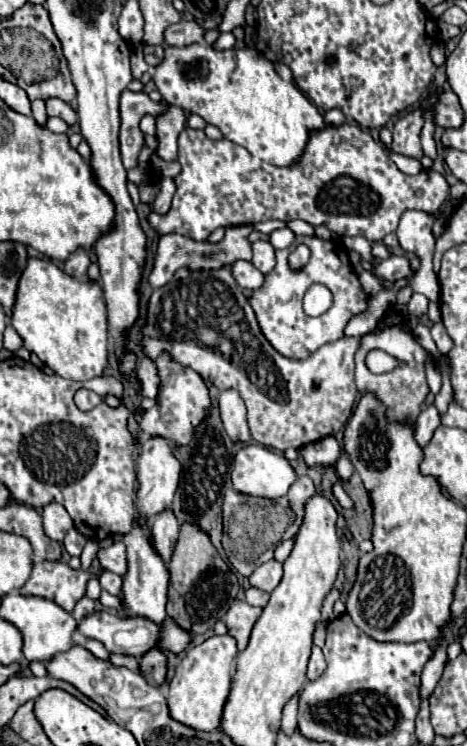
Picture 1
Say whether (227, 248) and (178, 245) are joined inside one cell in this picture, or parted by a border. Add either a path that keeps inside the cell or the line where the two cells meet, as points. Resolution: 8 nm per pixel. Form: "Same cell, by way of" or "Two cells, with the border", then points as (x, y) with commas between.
Same cell, by way of (203, 247)

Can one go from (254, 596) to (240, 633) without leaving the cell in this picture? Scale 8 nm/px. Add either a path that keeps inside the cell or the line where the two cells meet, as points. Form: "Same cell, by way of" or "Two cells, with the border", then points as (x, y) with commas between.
Two cells, with the border (242, 597), (244, 601), (247, 601), (251, 606), (262, 607)

